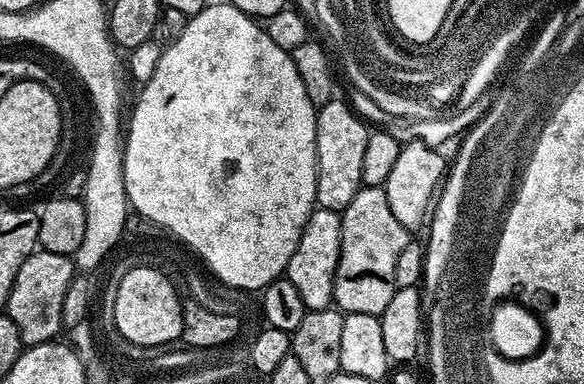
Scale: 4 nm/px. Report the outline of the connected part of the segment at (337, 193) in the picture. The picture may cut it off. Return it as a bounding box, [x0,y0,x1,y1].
[317,100,371,210]

